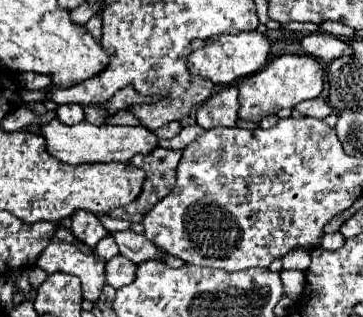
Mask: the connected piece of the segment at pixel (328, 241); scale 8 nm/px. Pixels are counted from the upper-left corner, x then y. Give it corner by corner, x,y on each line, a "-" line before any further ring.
335,231
335,233
327,233
327,235
323,237
321,247
323,247
323,249
339,249
343,243
345,243
345,237
343,237
339,231

